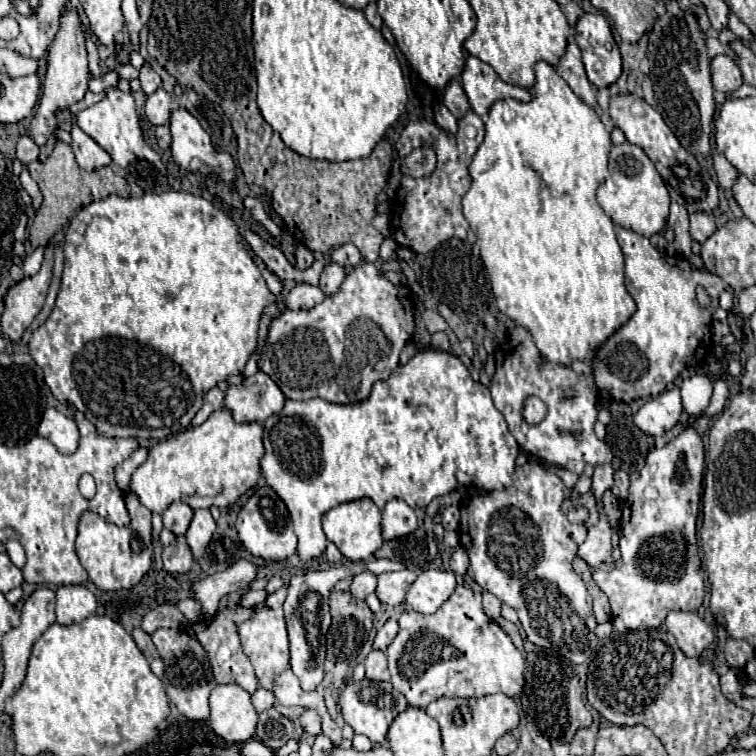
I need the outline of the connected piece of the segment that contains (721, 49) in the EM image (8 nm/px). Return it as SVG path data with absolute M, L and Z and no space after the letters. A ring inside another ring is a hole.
M707 36L706 39L707 51L709 51L709 58L717 57L717 55L729 55L733 59L737 59L737 55L733 53L733 49L727 43L721 43L715 36Z

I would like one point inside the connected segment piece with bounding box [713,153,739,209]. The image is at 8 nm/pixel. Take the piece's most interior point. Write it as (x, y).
(726, 172)

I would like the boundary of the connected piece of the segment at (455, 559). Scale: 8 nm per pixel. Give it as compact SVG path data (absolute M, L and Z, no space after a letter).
M457 547L453 551L453 555L451 555L451 569L457 575L465 575L467 567L469 567L469 557L467 557L467 553L465 553L463 547Z

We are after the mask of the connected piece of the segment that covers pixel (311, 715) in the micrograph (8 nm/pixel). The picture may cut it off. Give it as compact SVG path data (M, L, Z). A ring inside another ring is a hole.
M307 709L303 715L301 715L301 725L303 729L309 733L309 735L319 735L321 733L321 717L317 715L317 711L313 709Z

